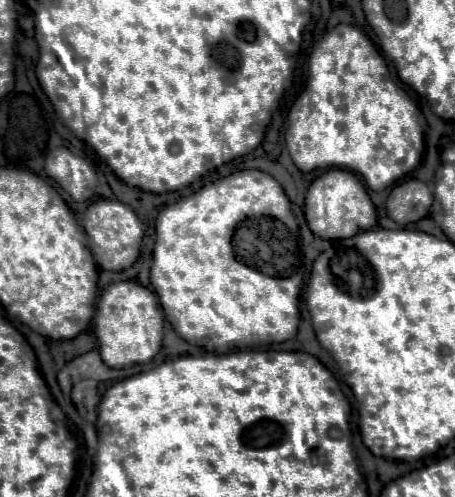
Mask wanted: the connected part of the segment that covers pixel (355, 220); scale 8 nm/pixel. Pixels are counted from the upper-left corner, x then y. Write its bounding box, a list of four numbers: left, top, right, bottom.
[304,169,376,239]

